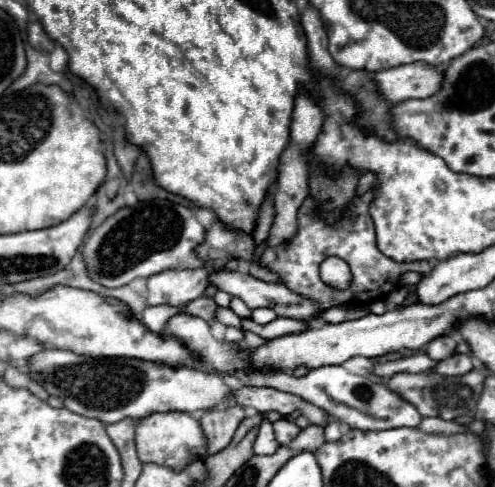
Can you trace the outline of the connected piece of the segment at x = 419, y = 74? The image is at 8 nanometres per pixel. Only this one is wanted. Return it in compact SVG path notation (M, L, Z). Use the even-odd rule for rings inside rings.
M419 62L373 74L373 84L377 92L389 104L397 104L409 98L427 98L435 94L435 90L439 90L441 80L443 74L435 66Z

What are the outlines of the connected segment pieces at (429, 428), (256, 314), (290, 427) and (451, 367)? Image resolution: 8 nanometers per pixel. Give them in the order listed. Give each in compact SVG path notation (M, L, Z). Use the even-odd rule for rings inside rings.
M423 418L417 428L423 430L423 432L439 432L439 434L467 432L465 426L459 426L459 424L455 424L455 422L447 422L447 420L443 420L443 418Z
M255 308L251 320L257 322L257 324L269 324L269 322L275 320L275 318L277 318L277 314L275 314L273 308Z
M279 418L277 422L273 422L273 430L275 430L275 438L279 444L287 444L291 442L291 438L295 438L295 434L299 434L299 426L285 418Z
M453 354L445 360L441 360L435 370L439 370L439 374L459 376L459 374L467 374L467 370L471 370L471 368L473 368L473 364L471 364L469 354Z

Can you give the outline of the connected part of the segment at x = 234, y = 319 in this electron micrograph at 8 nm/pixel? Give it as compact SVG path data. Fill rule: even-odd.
M217 308L215 318L217 318L217 322L221 322L221 324L225 324L225 326L235 326L235 328L243 330L243 326L241 326L241 318L239 318L237 314L233 314L231 308Z

